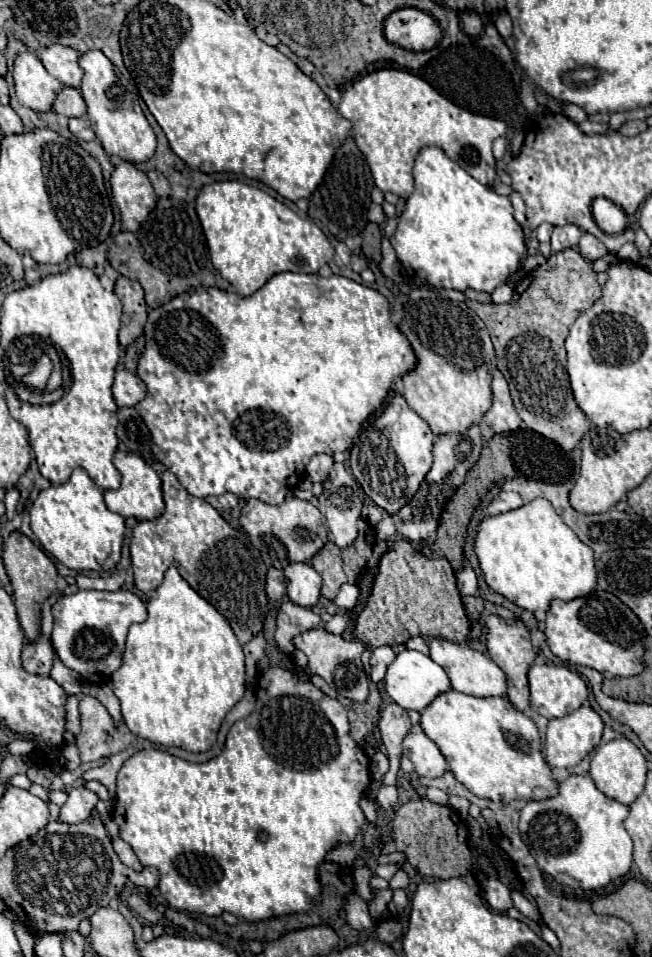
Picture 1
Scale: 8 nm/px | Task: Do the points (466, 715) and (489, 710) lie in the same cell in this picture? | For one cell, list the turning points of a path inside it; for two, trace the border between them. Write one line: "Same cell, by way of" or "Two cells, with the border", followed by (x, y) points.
Same cell, by way of (477, 718)

